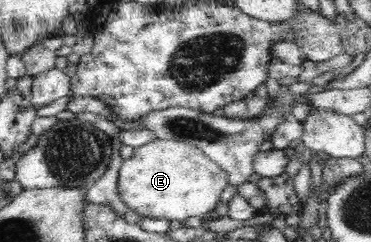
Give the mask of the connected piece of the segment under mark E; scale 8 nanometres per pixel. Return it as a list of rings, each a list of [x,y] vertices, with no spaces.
[[[151,140],[134,148],[133,155],[122,161],[117,170],[117,193],[126,210],[132,210],[141,218],[182,220],[208,217],[220,201],[222,191],[228,186],[225,172],[207,155],[191,144],[175,140]]]

